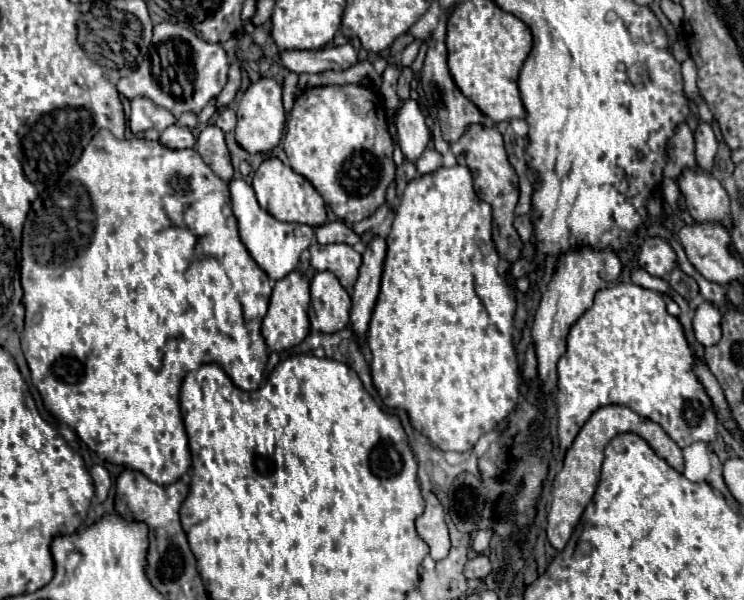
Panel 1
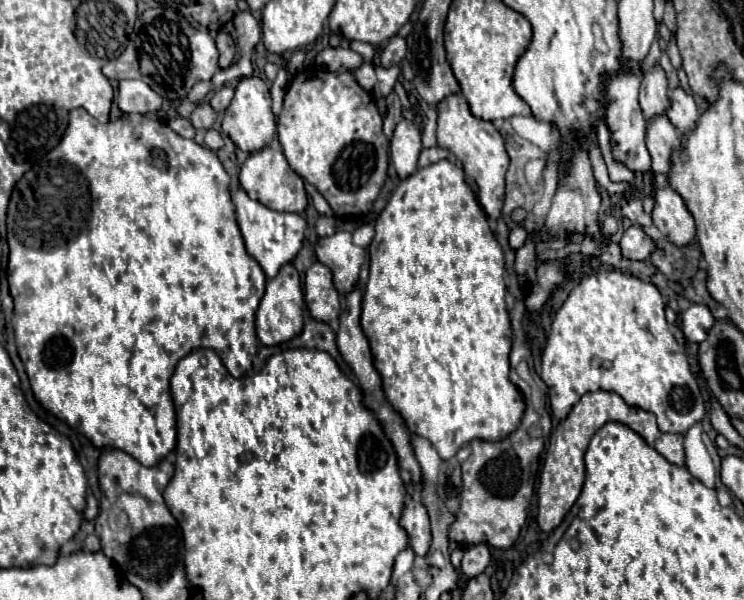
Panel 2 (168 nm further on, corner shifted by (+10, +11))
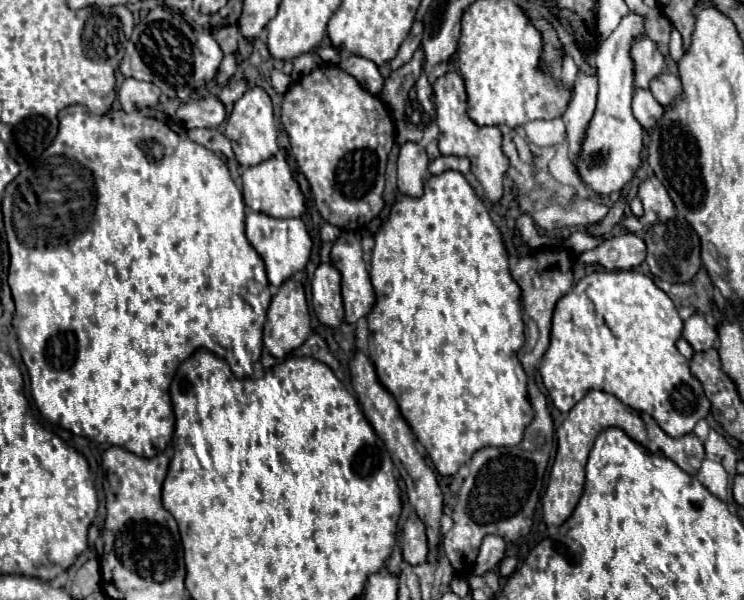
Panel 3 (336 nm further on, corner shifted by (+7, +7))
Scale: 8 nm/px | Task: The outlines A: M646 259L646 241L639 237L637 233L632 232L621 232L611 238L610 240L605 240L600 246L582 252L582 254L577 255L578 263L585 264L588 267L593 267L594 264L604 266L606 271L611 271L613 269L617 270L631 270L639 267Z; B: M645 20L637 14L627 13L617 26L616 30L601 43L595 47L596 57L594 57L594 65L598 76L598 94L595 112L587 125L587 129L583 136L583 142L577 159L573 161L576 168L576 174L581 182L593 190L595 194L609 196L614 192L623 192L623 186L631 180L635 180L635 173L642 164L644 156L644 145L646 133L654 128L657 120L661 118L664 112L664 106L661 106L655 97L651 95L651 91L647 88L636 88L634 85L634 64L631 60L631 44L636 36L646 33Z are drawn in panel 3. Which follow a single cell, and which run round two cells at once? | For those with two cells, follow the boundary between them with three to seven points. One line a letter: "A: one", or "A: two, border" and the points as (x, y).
A: one
B: two, border (635, 87), (631, 99), (631, 111), (645, 133)

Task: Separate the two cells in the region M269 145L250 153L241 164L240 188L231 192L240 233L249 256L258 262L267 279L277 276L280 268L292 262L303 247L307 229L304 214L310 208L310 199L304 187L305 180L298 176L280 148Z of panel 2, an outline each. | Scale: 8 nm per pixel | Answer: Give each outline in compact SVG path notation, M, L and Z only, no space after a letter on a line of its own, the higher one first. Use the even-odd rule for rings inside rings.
M269 145L262 150L250 153L241 164L239 172L240 187L246 191L251 200L260 202L276 212L306 214L306 206L310 208L310 199L304 187L305 180L298 176L280 148Z
M241 187L231 192L231 200L248 255L258 262L267 279L277 276L280 268L292 262L303 247L304 231L307 229L304 214L276 212L260 202L251 200Z

